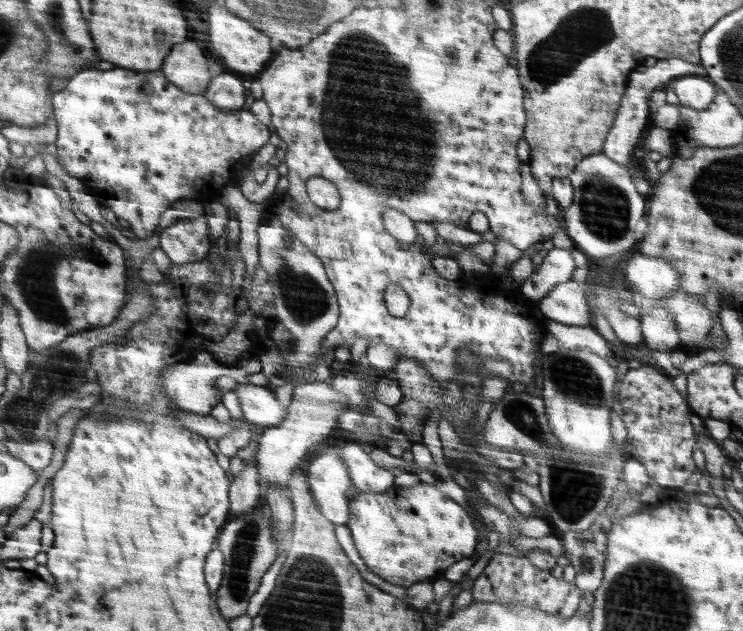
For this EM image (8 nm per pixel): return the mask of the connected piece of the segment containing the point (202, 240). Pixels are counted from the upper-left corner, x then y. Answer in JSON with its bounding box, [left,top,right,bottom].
[161,215,209,263]

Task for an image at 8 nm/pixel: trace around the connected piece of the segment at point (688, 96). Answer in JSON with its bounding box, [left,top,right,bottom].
[670,76,717,110]

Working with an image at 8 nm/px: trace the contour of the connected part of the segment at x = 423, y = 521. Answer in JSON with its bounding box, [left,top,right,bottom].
[346,482,478,587]

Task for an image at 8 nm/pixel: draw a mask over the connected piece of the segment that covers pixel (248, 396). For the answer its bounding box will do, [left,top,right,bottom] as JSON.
[234,385,288,428]

